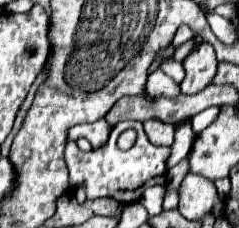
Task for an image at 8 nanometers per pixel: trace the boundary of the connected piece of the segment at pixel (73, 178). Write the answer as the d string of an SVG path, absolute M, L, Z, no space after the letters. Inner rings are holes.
M124 121L114 125L106 145L92 149L90 153L84 153L78 149L78 145L74 141L68 141L66 145L66 165L70 169L70 187L78 189L78 187L86 187L86 195L88 199L100 199L100 197L112 197L116 201L120 201L122 205L132 203L136 199L142 197L142 193L148 187L154 185L166 185L166 159L168 159L170 149L168 147L156 147L148 141L142 123L138 121ZM124 129L134 129L138 133L138 139L134 143L132 149L128 151L120 151L116 147L116 141L120 137L120 133Z

